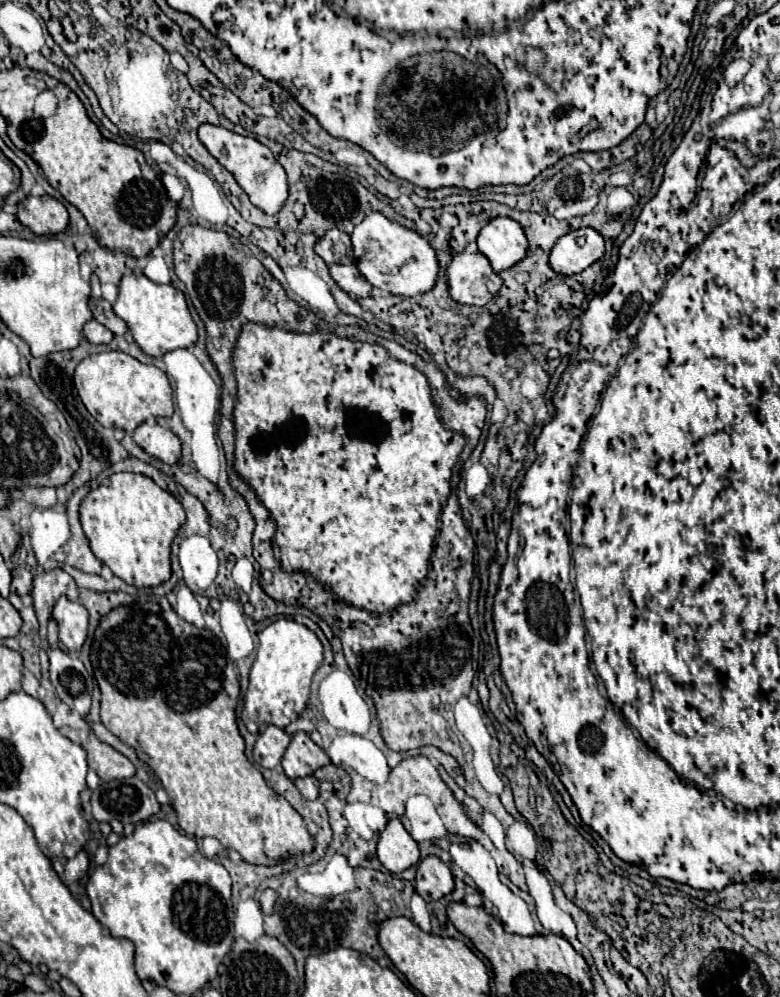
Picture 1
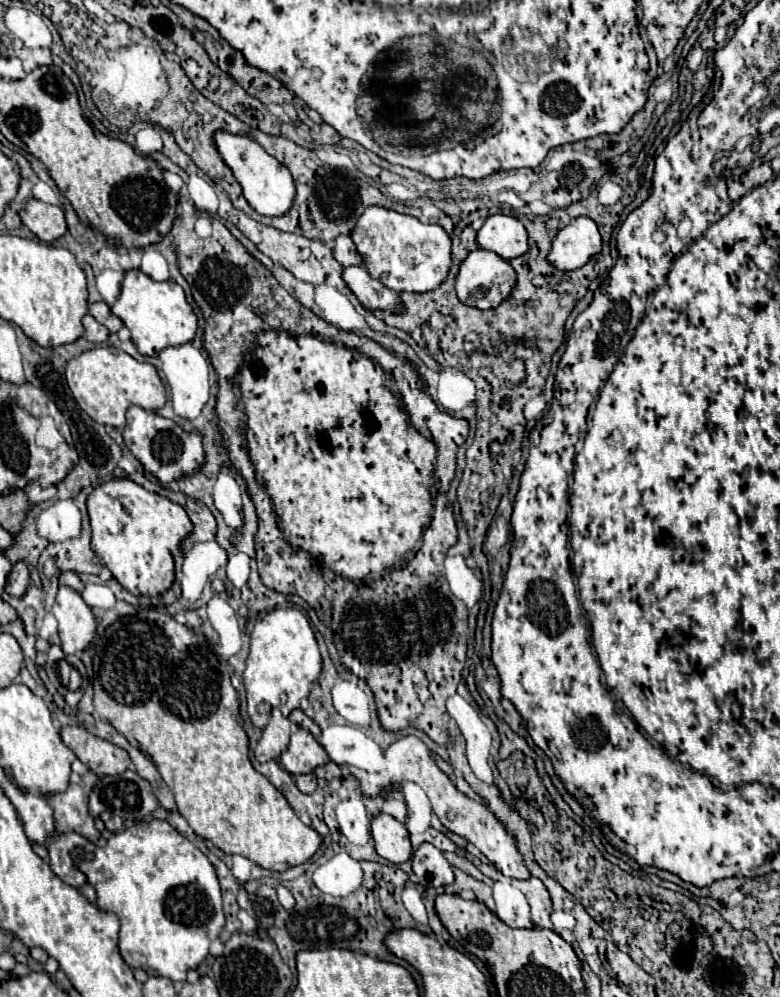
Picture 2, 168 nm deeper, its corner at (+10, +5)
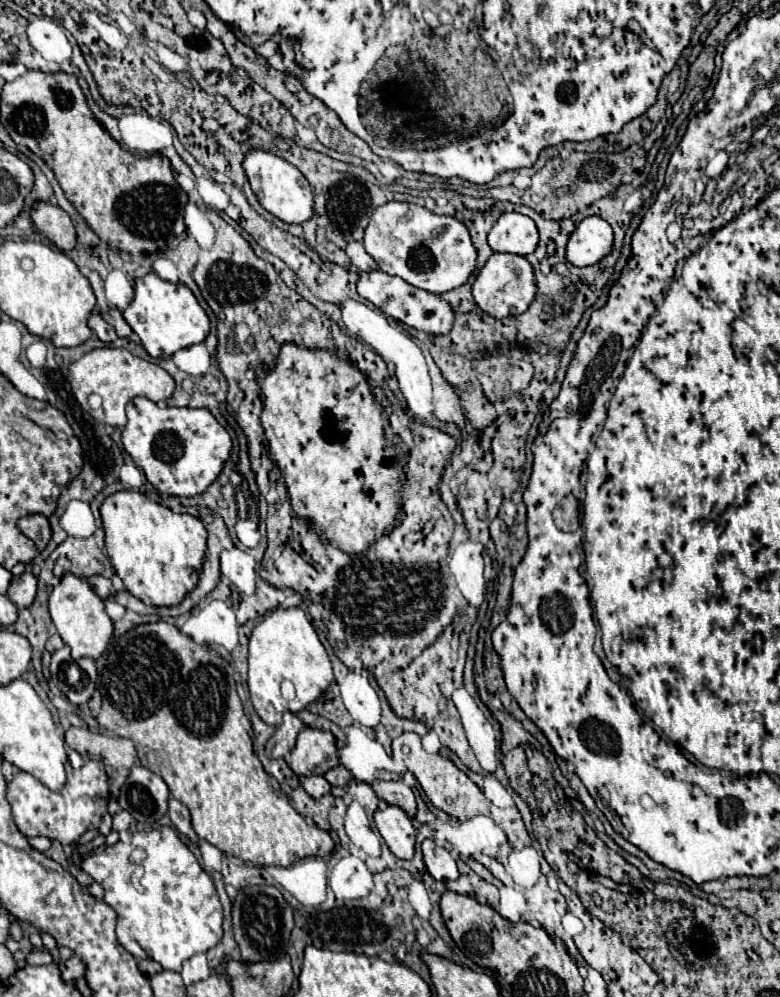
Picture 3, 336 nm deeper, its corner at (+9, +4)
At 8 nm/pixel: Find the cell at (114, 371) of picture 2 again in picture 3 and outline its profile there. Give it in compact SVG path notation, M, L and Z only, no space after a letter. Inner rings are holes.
M113 347L93 349L91 353L85 353L79 361L75 361L71 365L69 379L71 379L73 395L77 397L79 405L87 413L91 413L91 417L95 421L117 427L117 429L125 427L125 405L129 403L129 399L147 397L147 399L159 403L159 401L167 401L175 391L175 381L163 367L149 363L141 357L135 357L127 349L113 349ZM91 393L97 393L103 399L103 405L97 411L93 411L87 405L87 397Z

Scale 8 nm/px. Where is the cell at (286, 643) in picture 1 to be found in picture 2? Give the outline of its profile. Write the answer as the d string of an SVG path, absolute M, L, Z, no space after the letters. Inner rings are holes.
M272 610L260 618L250 634L250 656L244 670L248 716L256 728L264 728L270 710L279 708L285 717L302 698L308 698L314 680L322 670L322 658L308 620L298 610Z

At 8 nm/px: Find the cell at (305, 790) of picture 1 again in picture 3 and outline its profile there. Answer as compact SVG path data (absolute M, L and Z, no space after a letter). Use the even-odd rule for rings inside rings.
M321 775L303 777L301 783L303 783L303 789L305 789L311 797L315 797L315 799L319 799L319 797L323 797L323 795L327 795L327 793L331 791L329 781L327 781L325 777L321 777Z

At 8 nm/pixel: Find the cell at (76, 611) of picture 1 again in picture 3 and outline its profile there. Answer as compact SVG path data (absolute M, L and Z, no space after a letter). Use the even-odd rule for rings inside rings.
M63 575L59 585L49 595L49 613L53 619L53 625L57 627L59 637L63 643L71 647L71 657L81 659L81 657L91 657L97 659L101 653L107 649L111 637L113 637L113 621L105 611L103 599L93 591L93 587L77 577L77 575Z

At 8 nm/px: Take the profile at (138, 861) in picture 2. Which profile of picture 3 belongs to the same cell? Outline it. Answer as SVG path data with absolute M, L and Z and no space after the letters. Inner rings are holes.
M171 827L135 833L131 843L119 841L85 857L81 867L103 885L103 899L117 913L117 941L133 957L155 959L179 973L185 959L219 943L223 909L213 881Z

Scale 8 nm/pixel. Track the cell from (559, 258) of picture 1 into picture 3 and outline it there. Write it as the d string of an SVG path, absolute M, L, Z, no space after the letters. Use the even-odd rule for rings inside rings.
M601 217L583 219L569 237L567 259L577 267L599 263L613 249L613 229Z

